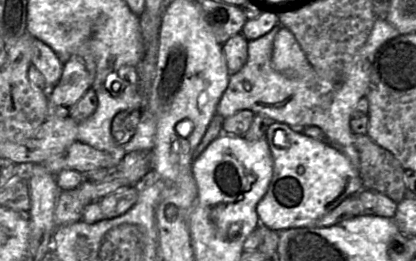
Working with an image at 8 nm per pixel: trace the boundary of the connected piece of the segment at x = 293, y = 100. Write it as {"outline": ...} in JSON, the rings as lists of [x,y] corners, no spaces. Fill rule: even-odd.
{"outline":[[[377,18],[366,42],[345,65],[344,79],[331,82],[316,75],[314,70],[306,77],[292,78],[272,67],[273,41],[281,28],[278,24],[260,38],[248,41],[247,61],[237,73],[230,75],[228,87],[217,105],[216,114],[226,119],[241,110],[250,110],[255,115],[265,116],[291,128],[316,126],[323,131],[325,141],[343,153],[359,170],[359,154],[350,129],[351,114],[357,102],[366,96],[377,51],[385,43],[399,36],[398,30],[385,19]]]}

